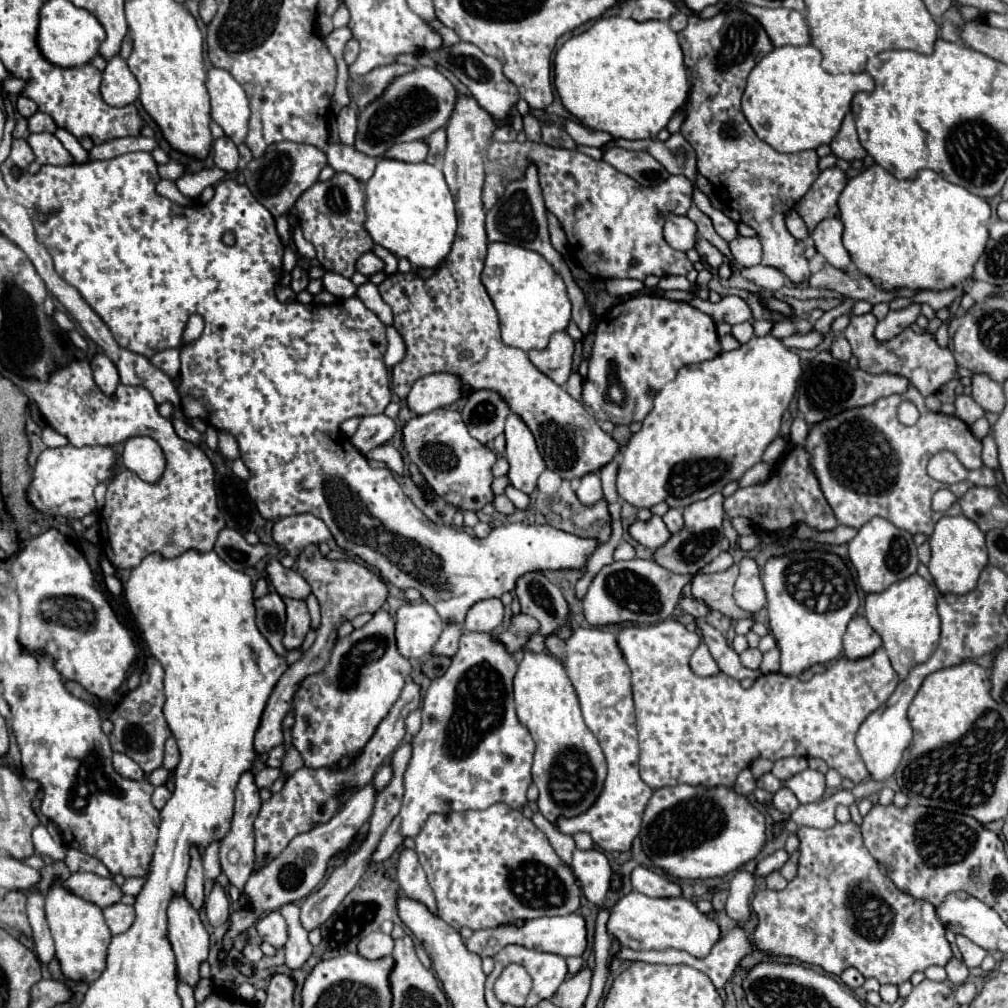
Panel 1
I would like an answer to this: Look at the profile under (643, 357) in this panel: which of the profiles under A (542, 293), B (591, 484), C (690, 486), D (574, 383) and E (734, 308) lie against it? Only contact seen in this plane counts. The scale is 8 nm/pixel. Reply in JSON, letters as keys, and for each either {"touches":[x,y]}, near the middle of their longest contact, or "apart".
{"A":"apart","B":"apart","C":{"touches":[674,377]},"D":{"touches":[581,389]},"E":{"touches":[703,312]}}

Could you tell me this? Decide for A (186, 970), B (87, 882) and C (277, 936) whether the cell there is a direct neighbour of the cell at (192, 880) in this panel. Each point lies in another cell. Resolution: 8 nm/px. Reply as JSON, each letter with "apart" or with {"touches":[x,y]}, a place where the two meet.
{"A":{"touches":[190,902]},"B":"apart","C":"apart"}

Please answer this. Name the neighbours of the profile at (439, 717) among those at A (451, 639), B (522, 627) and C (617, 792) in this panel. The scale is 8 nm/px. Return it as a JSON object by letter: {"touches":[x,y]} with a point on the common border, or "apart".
{"A":{"touches":[458,644]},"B":{"touches":[502,644]},"C":"apart"}

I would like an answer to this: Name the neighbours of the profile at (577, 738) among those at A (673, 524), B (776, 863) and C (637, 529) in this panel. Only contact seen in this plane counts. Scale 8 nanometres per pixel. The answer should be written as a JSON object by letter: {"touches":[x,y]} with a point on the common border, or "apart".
{"A":"apart","B":"apart","C":"apart"}

